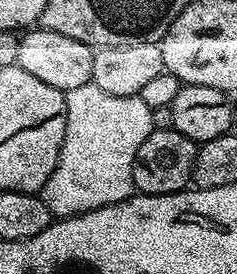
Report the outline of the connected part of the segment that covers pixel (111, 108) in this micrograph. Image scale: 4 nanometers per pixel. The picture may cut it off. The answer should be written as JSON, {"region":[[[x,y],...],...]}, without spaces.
{"region":[[[87,83],[65,93],[67,130],[51,178],[40,190],[41,201],[55,218],[78,216],[111,206],[134,195],[133,163],[139,146],[153,132],[153,108],[144,95],[116,96]]]}

